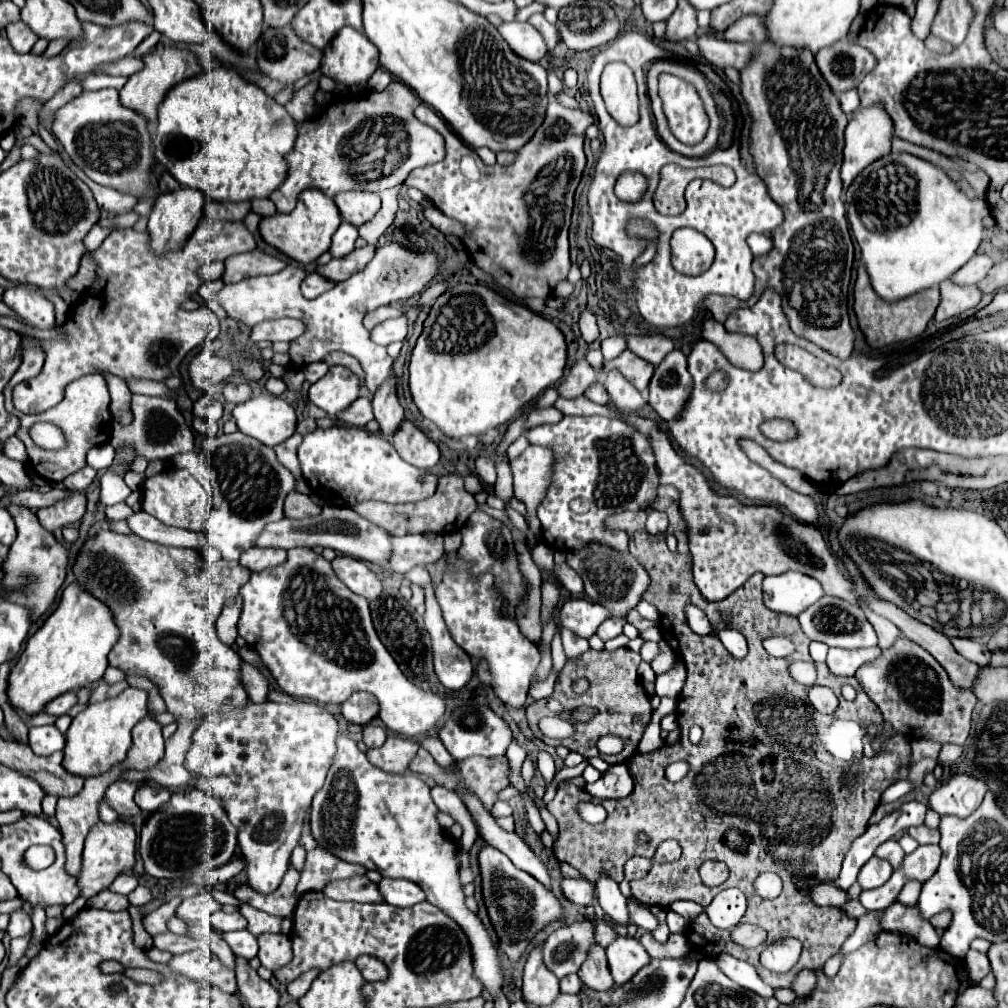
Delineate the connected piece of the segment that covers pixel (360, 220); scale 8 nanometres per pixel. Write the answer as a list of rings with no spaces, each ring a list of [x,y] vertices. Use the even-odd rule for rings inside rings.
[[[340,192],[334,196],[334,202],[342,214],[342,218],[354,226],[362,226],[380,210],[380,196],[372,192]]]

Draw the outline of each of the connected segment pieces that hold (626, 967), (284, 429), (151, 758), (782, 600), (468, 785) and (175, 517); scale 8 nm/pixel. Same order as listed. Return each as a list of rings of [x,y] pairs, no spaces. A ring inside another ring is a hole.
[[[616,936],[614,942],[606,948],[608,956],[608,968],[612,972],[612,978],[616,984],[628,982],[640,966],[648,964],[650,956],[642,948],[642,944],[636,938],[630,936]]]
[[[262,392],[232,410],[238,430],[260,440],[266,446],[276,446],[290,438],[296,430],[294,408],[280,396]]]
[[[146,716],[132,730],[132,748],[120,768],[126,770],[152,770],[164,758],[162,728],[152,716]]]
[[[784,572],[764,578],[764,602],[774,612],[798,616],[824,596],[822,584],[802,572]]]
[[[472,756],[458,764],[464,788],[474,792],[486,810],[496,802],[496,794],[508,786],[508,762],[504,756],[500,758],[482,758]]]
[[[164,470],[144,482],[142,510],[158,518],[162,524],[192,532],[202,532],[202,524],[210,512],[210,496],[204,486],[188,470]]]

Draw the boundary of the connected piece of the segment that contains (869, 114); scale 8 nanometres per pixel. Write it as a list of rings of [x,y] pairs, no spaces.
[[[872,104],[868,108],[860,106],[858,110],[852,112],[850,122],[846,126],[846,146],[844,146],[844,164],[840,170],[842,182],[844,186],[848,186],[868,164],[872,164],[874,160],[878,160],[880,156],[890,152],[890,144],[892,144],[892,118],[884,112],[882,104]]]

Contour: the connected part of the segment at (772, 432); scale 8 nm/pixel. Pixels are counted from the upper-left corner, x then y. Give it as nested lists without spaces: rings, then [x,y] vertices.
[[[768,420],[762,424],[762,430],[766,436],[774,438],[774,440],[790,440],[790,436],[796,436],[796,430],[790,422],[784,420]]]

